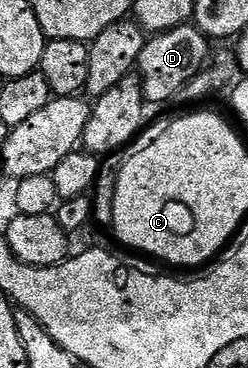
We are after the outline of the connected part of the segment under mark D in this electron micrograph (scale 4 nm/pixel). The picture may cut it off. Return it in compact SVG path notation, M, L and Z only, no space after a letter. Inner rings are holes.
M188 22L147 38L138 58L137 74L142 80L142 93L147 104L166 103L177 96L190 79L196 77L212 55L211 40L200 28Z

